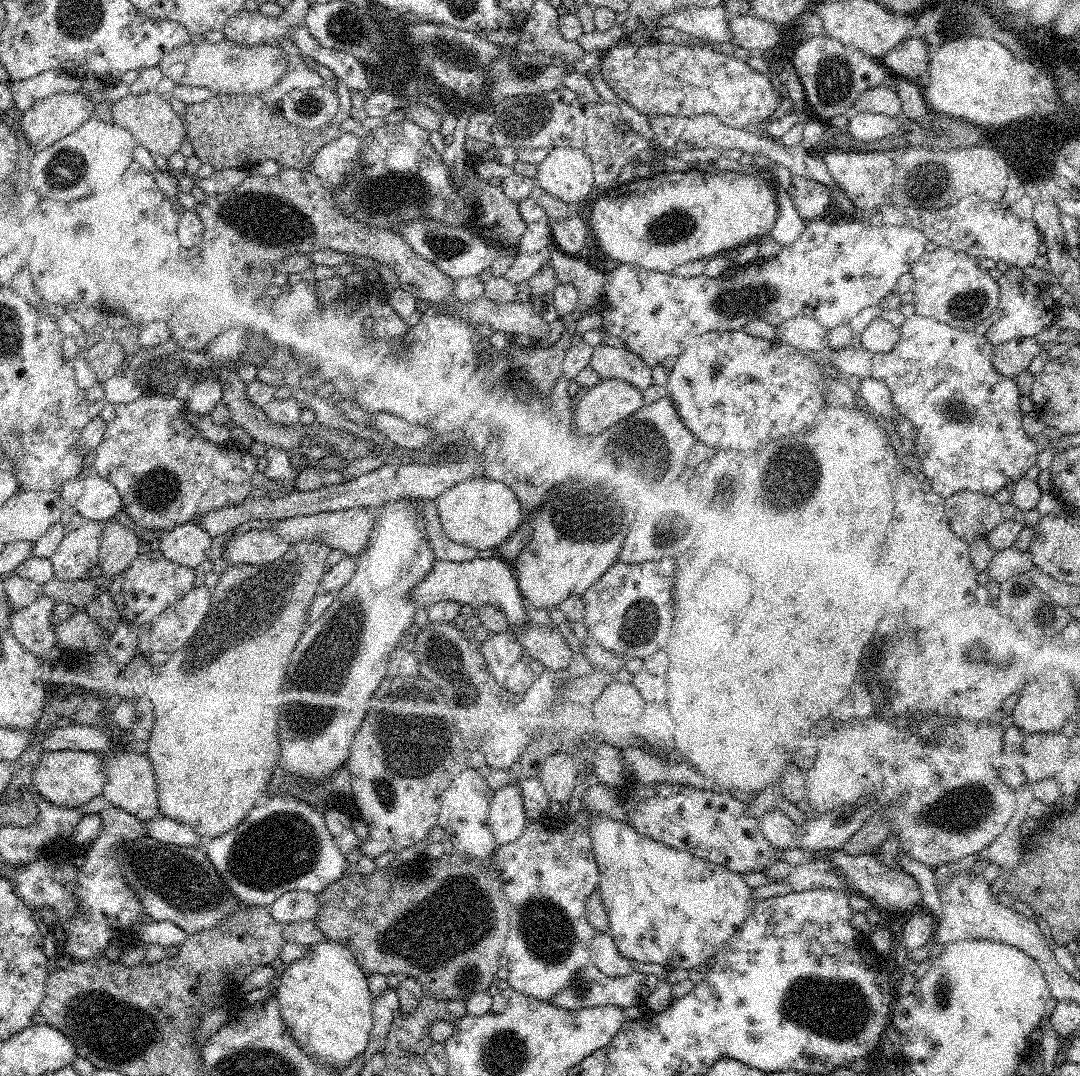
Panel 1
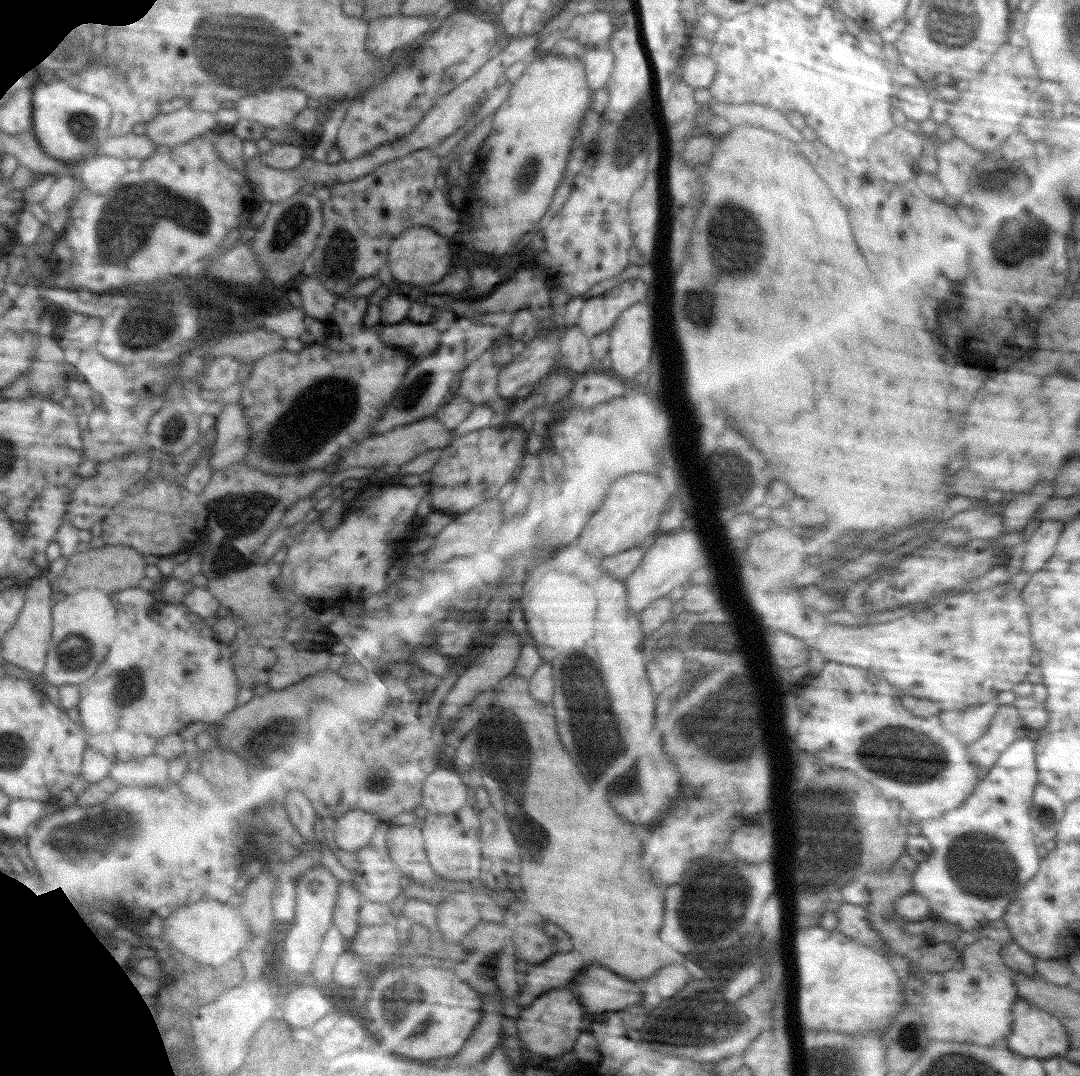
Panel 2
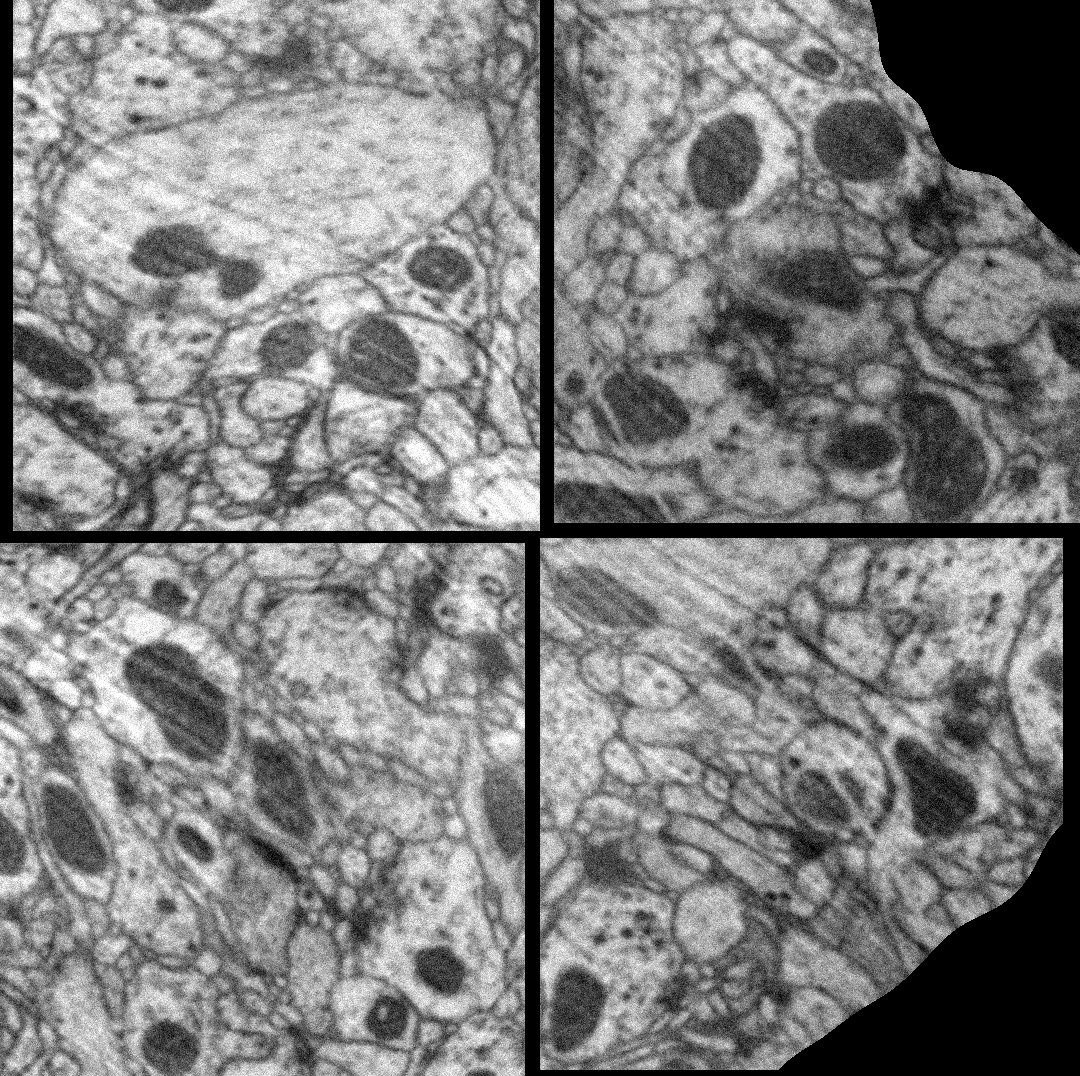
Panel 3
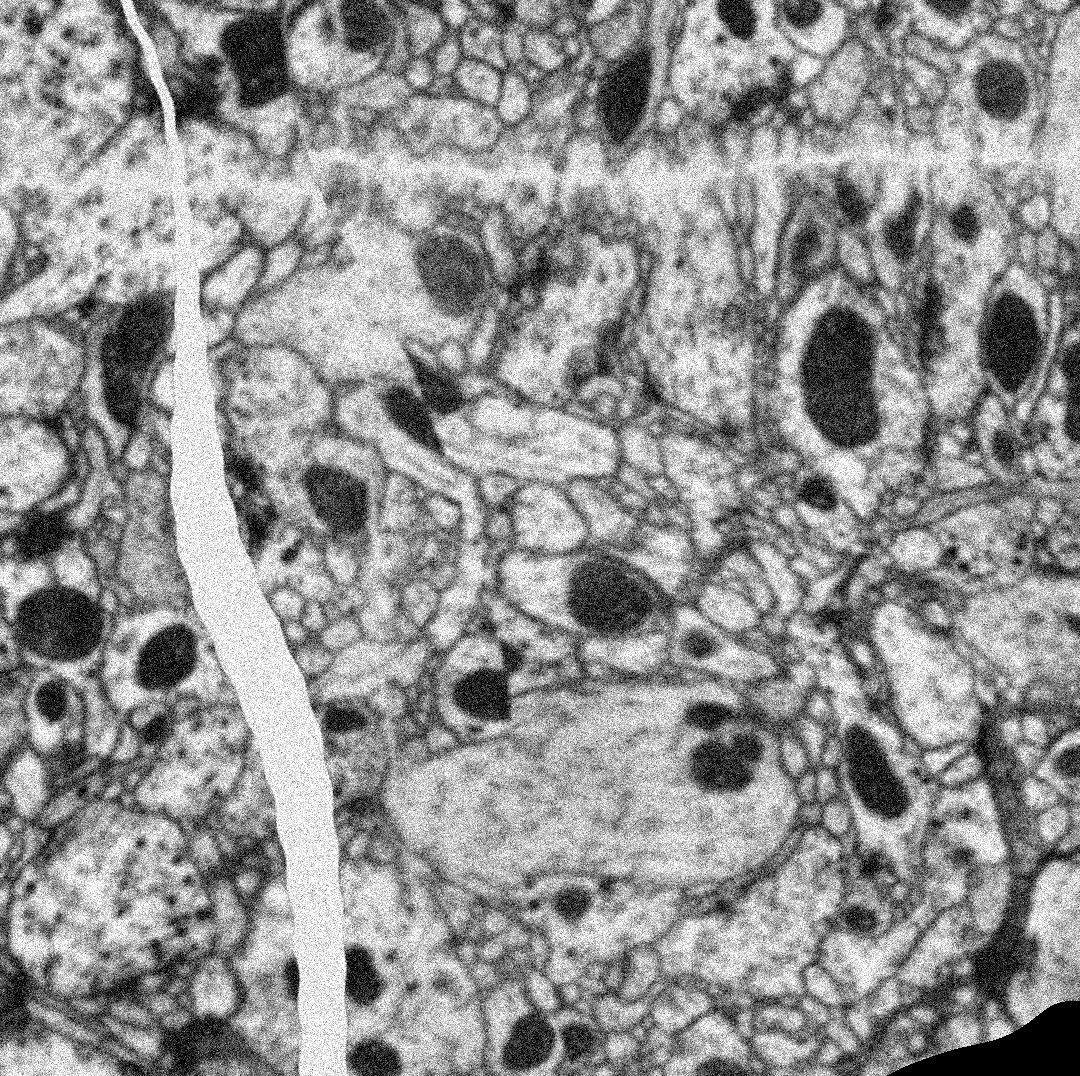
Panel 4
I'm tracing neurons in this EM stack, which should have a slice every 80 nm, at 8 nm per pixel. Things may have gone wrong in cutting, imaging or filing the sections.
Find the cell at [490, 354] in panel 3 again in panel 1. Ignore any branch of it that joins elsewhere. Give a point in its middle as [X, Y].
[484, 580]

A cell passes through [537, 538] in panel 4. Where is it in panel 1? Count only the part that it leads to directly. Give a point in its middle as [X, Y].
[481, 511]

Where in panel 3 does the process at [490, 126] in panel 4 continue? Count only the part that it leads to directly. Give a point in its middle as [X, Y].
[665, 728]

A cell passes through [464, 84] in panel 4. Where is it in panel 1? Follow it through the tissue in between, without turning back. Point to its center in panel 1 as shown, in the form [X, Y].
[79, 550]

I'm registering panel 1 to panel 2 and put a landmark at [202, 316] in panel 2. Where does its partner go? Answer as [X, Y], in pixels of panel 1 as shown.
[400, 60]

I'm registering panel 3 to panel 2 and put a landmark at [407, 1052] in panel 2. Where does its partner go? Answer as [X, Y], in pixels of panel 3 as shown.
[878, 811]

